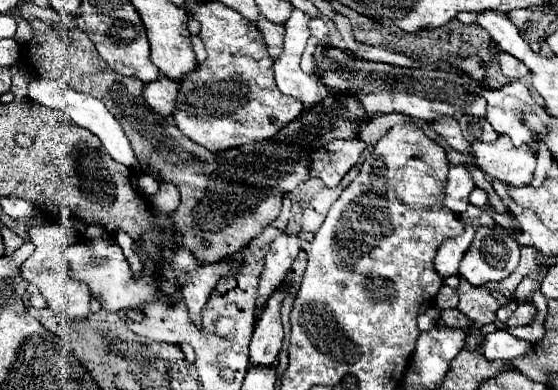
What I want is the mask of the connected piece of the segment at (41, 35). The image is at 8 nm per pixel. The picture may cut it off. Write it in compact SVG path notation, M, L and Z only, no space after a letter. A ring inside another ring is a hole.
M46 23L30 25L34 29L34 39L28 43L28 49L24 49L28 67L52 79L68 79L72 89L98 97L124 127L142 171L152 175L158 183L172 183L178 187L182 201L170 217L170 227L182 235L180 243L184 243L200 263L216 263L242 251L272 223L272 219L276 219L282 195L308 179L310 147L320 147L320 143L342 137L352 139L358 135L358 127L366 123L364 111L360 111L356 99L328 95L322 105L304 111L302 117L288 123L272 139L248 143L224 153L210 153L206 147L192 143L180 133L172 117L156 115L144 99L140 99L142 81L112 71L84 31L72 31L76 39L66 45L60 43L60 35Z

